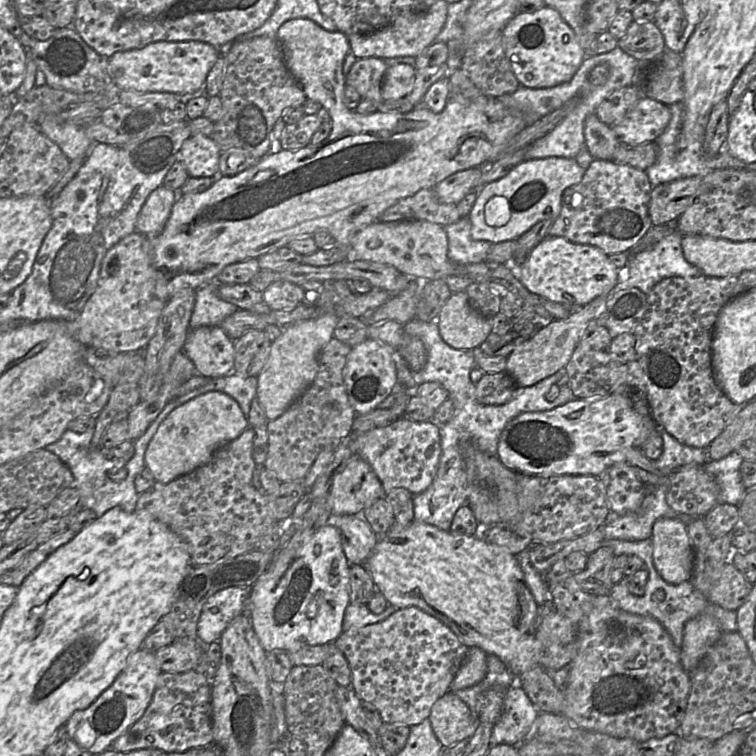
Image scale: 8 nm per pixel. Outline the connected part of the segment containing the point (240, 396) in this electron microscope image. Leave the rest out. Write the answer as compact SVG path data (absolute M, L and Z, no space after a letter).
M230 373L224 377L211 379L204 386L190 391L173 399L173 403L183 403L210 391L223 392L241 407L244 415L248 418L251 403L257 397L257 377L241 377L236 373Z

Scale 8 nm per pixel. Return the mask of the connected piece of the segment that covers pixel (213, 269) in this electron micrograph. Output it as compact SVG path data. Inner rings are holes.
M294 18L286 21L278 30L277 40L280 43L284 62L291 75L301 85L307 99L318 102L330 113L333 123L330 135L320 144L308 145L298 150L281 150L275 146L254 166L234 175L217 176L212 185L201 192L188 194L178 194L175 203L172 206L170 216L160 234L150 238L153 249L153 262L159 270L159 281L155 289L156 296L164 301L169 301L179 290L190 287L198 290L202 286L216 281L219 273L228 265L242 262L250 258L258 258L267 253L285 247L289 242L304 236L313 236L318 231L327 231L335 239L337 244L347 247L351 250L351 239L353 235L361 228L376 222L379 216L390 206L399 200L412 196L422 189L434 188L438 183L450 175L473 167L488 166L489 163L496 161L508 141L523 130L528 122L523 113L517 109L504 106L497 97L481 95L471 101L469 105L450 99L444 110L440 113L434 113L423 105L415 105L416 108L408 113L383 113L375 112L370 115L361 115L356 111L349 110L344 104L344 91L346 87L345 75L343 73L343 63L346 55L350 52L348 37L341 31L327 31L313 20L308 18Z

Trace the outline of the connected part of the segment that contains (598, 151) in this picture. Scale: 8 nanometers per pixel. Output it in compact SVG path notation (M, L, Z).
M590 114L584 123L585 145L594 159L614 161L614 153L620 144L612 127Z

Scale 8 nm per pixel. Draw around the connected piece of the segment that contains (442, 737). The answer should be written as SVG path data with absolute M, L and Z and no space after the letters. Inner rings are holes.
M451 691L434 703L428 719L443 748L469 740L478 726L476 714Z

